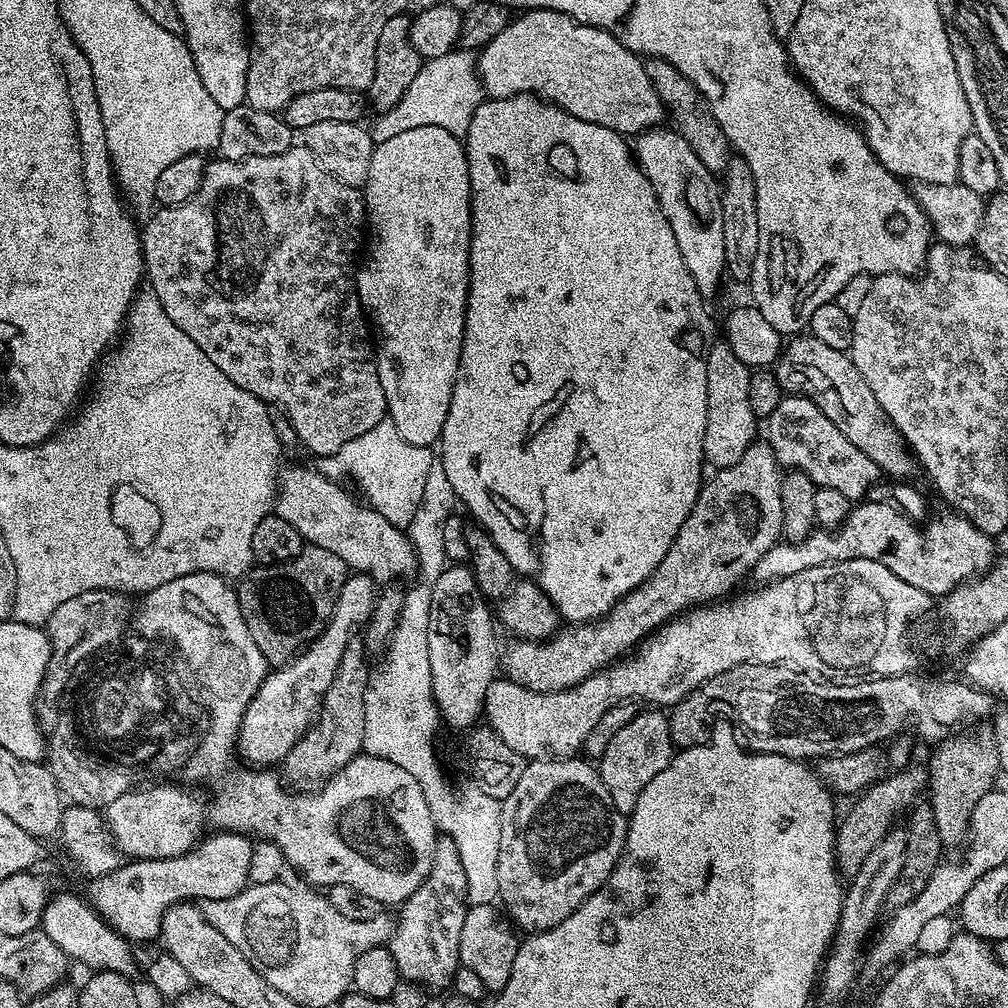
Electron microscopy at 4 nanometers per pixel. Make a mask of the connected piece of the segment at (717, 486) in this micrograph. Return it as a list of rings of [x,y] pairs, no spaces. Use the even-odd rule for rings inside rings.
[[[753,442],[746,454],[734,466],[719,469],[712,481],[700,489],[696,505],[690,510],[682,530],[674,538],[666,558],[658,562],[658,570],[646,578],[633,592],[623,596],[608,611],[607,616],[591,622],[569,627],[569,632],[561,631],[558,638],[538,640],[513,639],[513,644],[503,645],[499,657],[499,667],[503,675],[518,686],[526,686],[535,692],[566,692],[583,680],[590,679],[610,664],[617,663],[625,654],[631,653],[641,642],[648,639],[669,621],[675,620],[693,606],[704,606],[709,602],[727,597],[732,587],[752,569],[774,545],[782,540],[782,498],[780,497],[780,477],[782,469],[774,458],[774,450],[766,442]]]

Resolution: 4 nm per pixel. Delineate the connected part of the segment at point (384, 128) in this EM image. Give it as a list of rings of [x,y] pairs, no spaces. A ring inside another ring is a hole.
[[[455,48],[439,58],[425,61],[417,77],[410,82],[398,106],[377,115],[371,125],[372,141],[375,145],[394,138],[403,131],[417,126],[439,126],[458,137],[468,132],[474,110],[483,103],[484,91],[480,83],[478,58],[473,49]]]

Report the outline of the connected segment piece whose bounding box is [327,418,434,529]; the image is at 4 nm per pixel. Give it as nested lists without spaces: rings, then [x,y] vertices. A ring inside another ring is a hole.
[[[386,418],[378,422],[374,430],[354,438],[354,442],[350,442],[344,449],[342,459],[344,464],[340,458],[329,459],[327,471],[337,474],[336,472],[345,468],[349,478],[360,487],[359,495],[369,508],[380,512],[386,522],[407,529],[417,513],[422,490],[425,489],[426,474],[429,473],[430,464],[434,459],[433,449],[410,446],[410,442],[406,442],[406,438],[398,434],[398,426],[394,426],[394,422]]]

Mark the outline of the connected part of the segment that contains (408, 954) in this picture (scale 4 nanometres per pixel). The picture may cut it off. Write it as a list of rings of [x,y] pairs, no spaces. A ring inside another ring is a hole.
[[[447,834],[441,835],[434,846],[430,874],[426,874],[422,886],[399,905],[400,917],[395,917],[392,936],[386,945],[394,958],[394,966],[398,966],[407,983],[418,984],[424,990],[448,988],[453,983],[455,972],[461,968],[459,943],[469,909],[467,898],[466,870],[462,870],[458,846]]]

